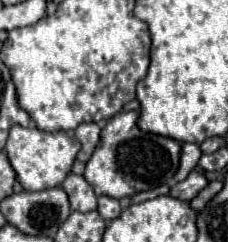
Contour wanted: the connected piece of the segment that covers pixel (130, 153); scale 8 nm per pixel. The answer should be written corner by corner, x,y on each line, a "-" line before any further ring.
119,112
103,128
101,142
95,148
91,160
87,162
83,174
97,196
125,198
173,182
173,176
179,168
181,142
173,138
163,138
159,134
143,132
137,126
137,120
139,112

